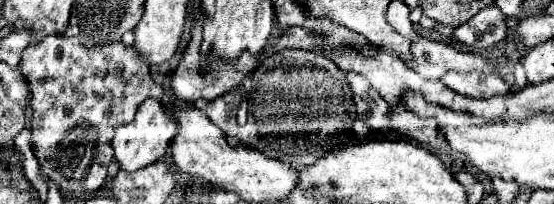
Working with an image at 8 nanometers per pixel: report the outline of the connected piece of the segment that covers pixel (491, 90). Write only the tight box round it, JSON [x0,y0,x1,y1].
[443,72,511,98]

